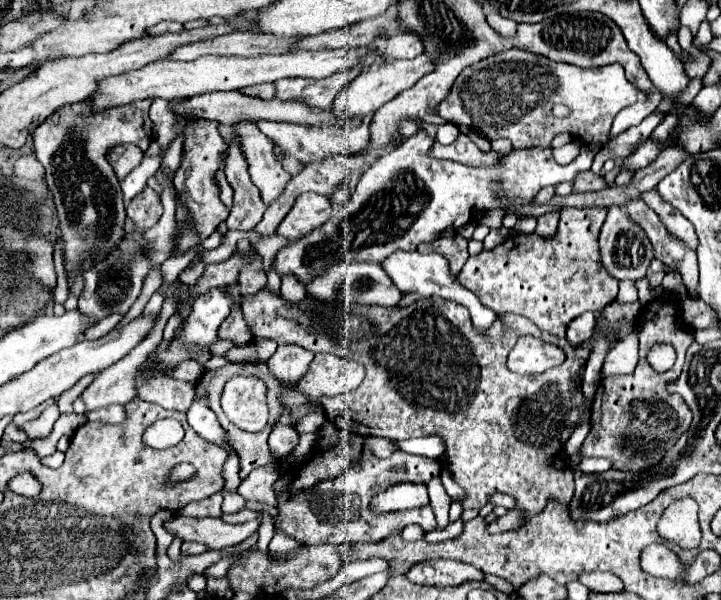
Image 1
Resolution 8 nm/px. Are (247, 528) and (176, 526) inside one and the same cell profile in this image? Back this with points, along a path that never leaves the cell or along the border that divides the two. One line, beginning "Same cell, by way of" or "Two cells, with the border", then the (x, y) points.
Same cell, by way of (200, 537)

